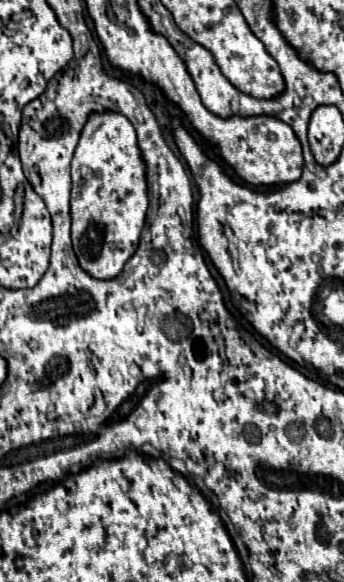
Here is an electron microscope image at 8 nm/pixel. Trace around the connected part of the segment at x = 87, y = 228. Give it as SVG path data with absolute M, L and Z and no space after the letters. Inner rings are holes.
M102 111L90 113L88 123L80 133L80 141L71 161L72 190L70 217L72 217L72 247L80 267L96 279L114 279L124 263L134 255L140 243L140 233L146 223L148 211L148 185L146 185L146 161L138 147L136 129L122 113Z

